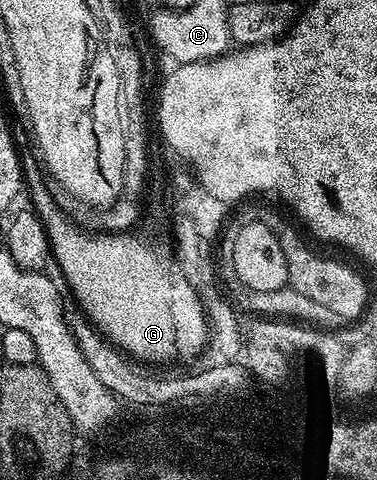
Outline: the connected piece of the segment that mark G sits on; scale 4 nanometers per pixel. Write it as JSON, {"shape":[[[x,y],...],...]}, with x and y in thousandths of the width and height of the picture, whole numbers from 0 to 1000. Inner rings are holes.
{"shape":[[[61,315],[53,325],[64,392],[74,408],[80,400],[80,417],[90,423],[82,425],[85,440],[122,473],[141,548],[154,548],[215,654],[316,733],[358,752],[379,750],[387,758],[512,752],[517,742],[507,733],[483,733],[483,725],[472,725],[462,633],[451,633],[451,600],[462,600],[462,583],[485,579],[472,575],[483,550],[467,531],[464,502],[440,508],[430,492],[249,488],[204,475],[180,452],[164,450],[162,429],[133,402],[135,385],[93,319],[82,317]]]}

